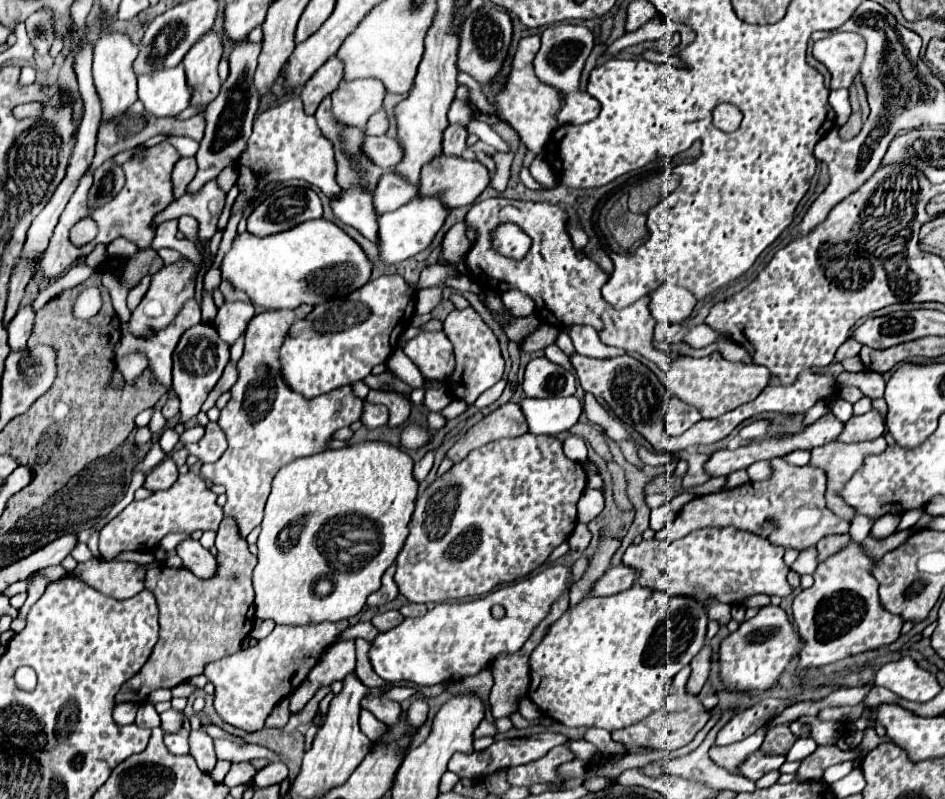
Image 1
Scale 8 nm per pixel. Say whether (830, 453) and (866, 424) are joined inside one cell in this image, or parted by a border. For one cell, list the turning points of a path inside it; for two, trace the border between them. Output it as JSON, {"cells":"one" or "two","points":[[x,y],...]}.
{"cells":"two","points":[[837,440],[843,443],[851,444],[875,440],[884,435]]}

